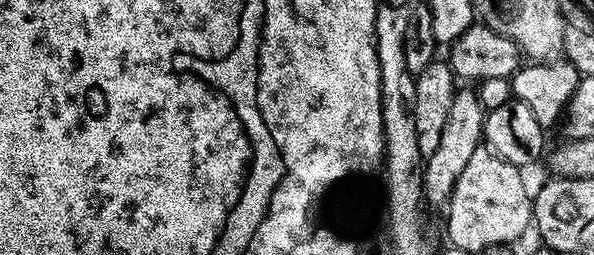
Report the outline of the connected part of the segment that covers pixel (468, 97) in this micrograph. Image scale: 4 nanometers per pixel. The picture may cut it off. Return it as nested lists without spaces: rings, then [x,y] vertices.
[[[463,86],[456,91],[453,106],[449,106],[449,118],[445,118],[445,130],[441,130],[441,142],[437,142],[437,150],[426,157],[423,169],[423,191],[426,199],[440,206],[451,199],[457,178],[461,178],[461,170],[473,158],[473,150],[484,143],[483,127],[489,118],[488,109],[483,107],[478,91],[471,86]]]

